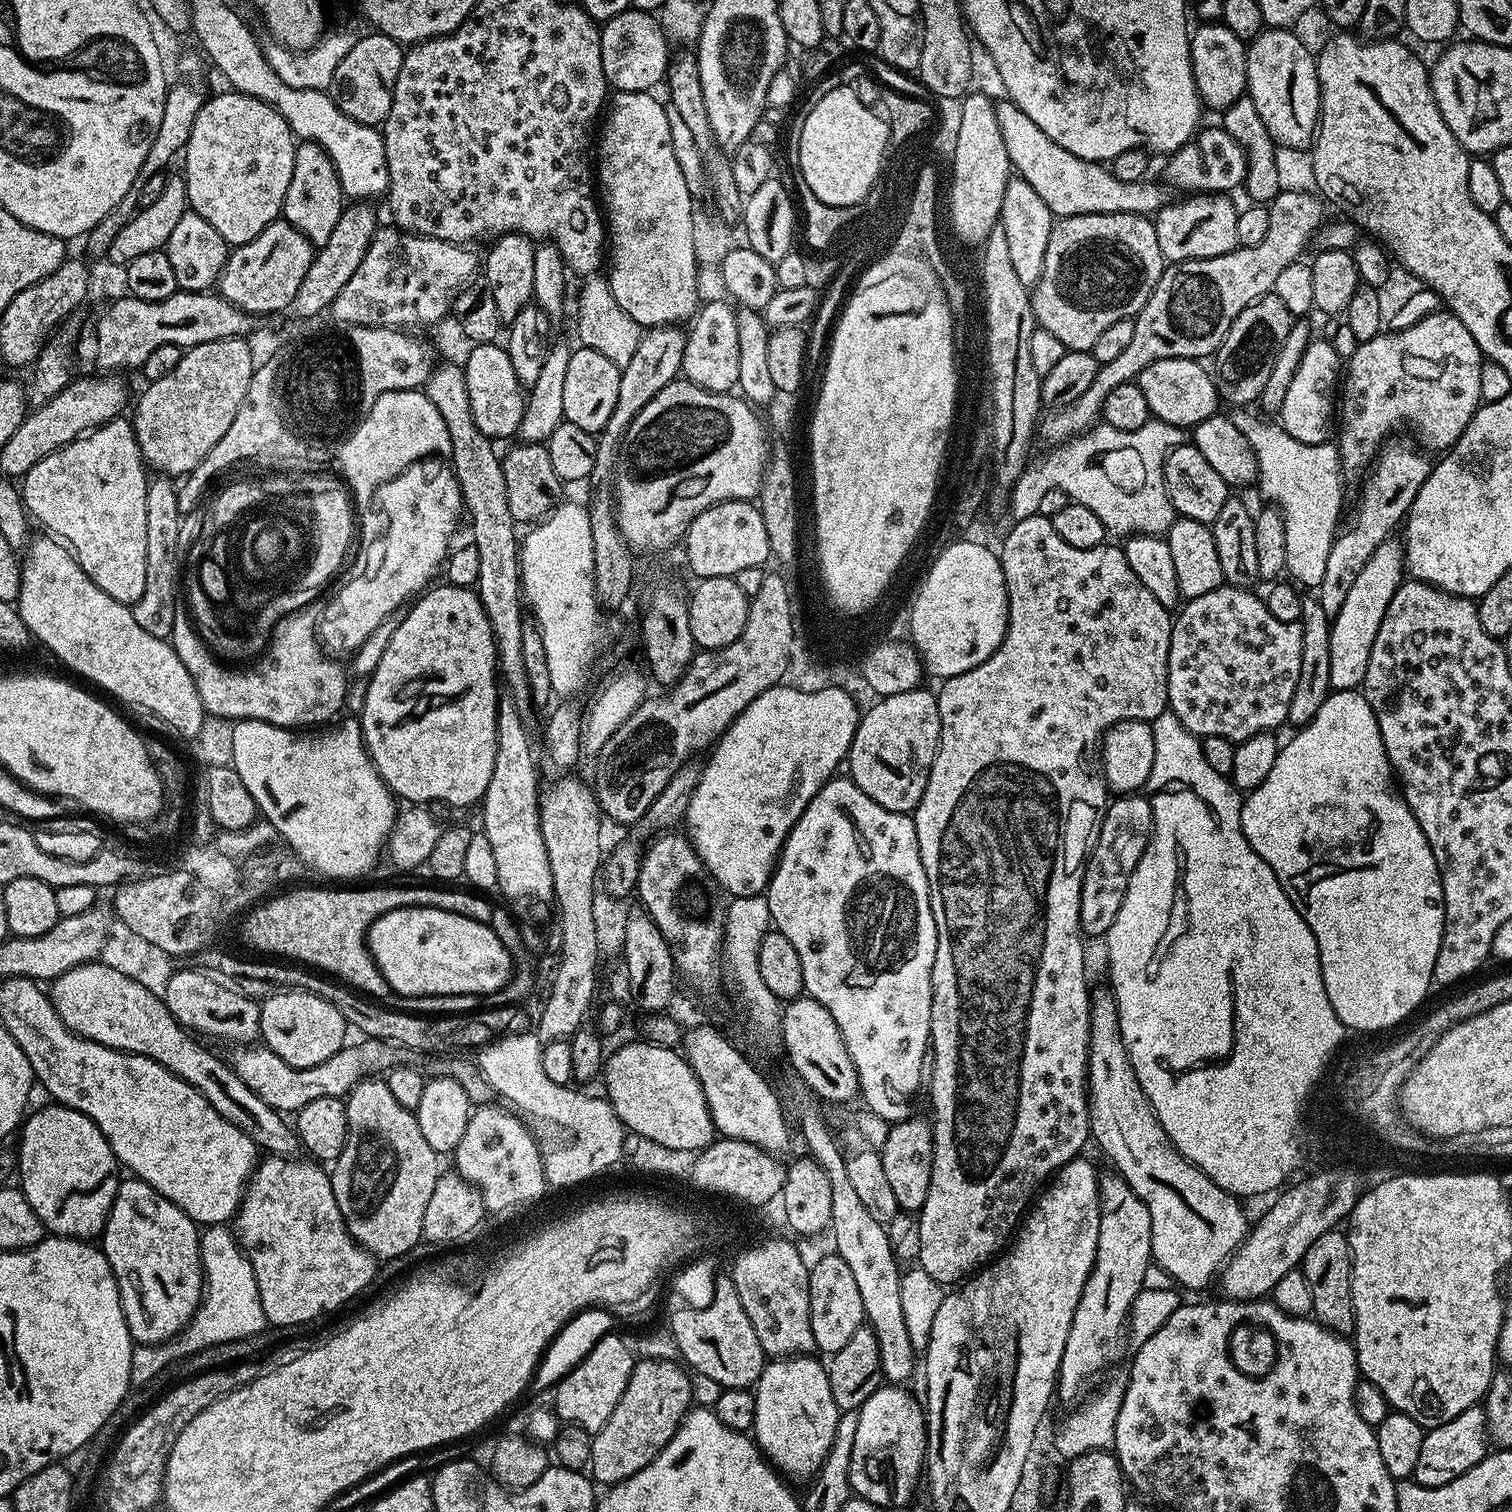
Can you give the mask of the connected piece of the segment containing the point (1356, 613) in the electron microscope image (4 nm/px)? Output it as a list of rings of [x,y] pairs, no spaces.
[[[1389,538],[1384,541],[1370,562],[1366,562],[1362,574],[1354,581],[1354,587],[1346,594],[1342,610],[1331,617],[1330,630],[1330,682],[1337,692],[1350,692],[1359,689],[1366,678],[1366,666],[1370,666],[1370,650],[1374,650],[1374,638],[1378,638],[1378,626],[1386,618],[1386,606],[1390,598],[1400,589],[1406,579],[1404,546],[1399,539]]]

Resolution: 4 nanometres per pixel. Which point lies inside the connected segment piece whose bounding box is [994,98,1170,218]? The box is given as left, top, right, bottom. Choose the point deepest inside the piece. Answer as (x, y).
(1071, 186)

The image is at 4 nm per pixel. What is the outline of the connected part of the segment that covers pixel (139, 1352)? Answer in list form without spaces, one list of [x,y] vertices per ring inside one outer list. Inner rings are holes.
[[[208,1226],[200,1238],[200,1260],[204,1263],[204,1299],[192,1316],[192,1321],[175,1338],[163,1344],[136,1344],[130,1358],[132,1384],[148,1384],[163,1368],[171,1366],[183,1356],[192,1358],[204,1348],[231,1340],[244,1340],[266,1328],[262,1298],[254,1278],[252,1263],[236,1243],[233,1229],[228,1226]]]

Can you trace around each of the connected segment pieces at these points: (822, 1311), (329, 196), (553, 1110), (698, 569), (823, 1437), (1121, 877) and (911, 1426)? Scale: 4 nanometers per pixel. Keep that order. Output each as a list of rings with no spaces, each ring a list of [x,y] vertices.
[[[839,1254],[824,1256],[815,1265],[811,1265],[808,1273],[810,1282],[810,1330],[814,1330],[814,1342],[817,1349],[822,1353],[831,1354],[842,1350],[846,1342],[850,1342],[850,1337],[854,1335],[854,1330],[865,1327],[866,1317],[862,1306],[862,1294],[858,1294],[858,1282],[854,1282],[854,1273],[850,1271],[850,1266]]]
[[[300,142],[294,154],[294,174],[290,178],[290,190],[286,190],[283,219],[295,226],[317,249],[326,246],[338,218],[344,213],[346,197],[338,182],[334,162],[322,146],[311,142]]]
[[[516,1032],[512,1036],[502,1036],[485,1044],[479,1049],[478,1067],[484,1076],[486,1083],[492,1085],[495,1093],[509,1100],[511,1107],[517,1113],[525,1112],[528,1116],[533,1116],[536,1120],[541,1120],[548,1128],[556,1131],[556,1136],[548,1140],[547,1146],[543,1149],[544,1176],[547,1183],[554,1189],[572,1188],[575,1184],[580,1184],[583,1180],[592,1180],[595,1176],[600,1176],[609,1168],[615,1169],[616,1156],[621,1151],[622,1140],[625,1136],[626,1129],[624,1124],[618,1118],[618,1114],[612,1109],[607,1099],[596,1096],[587,1096],[584,1092],[579,1092],[579,1087],[565,1086],[553,1080],[544,1073],[542,1067],[542,1050],[544,1044],[541,1043],[537,1033]]]
[[[724,500],[720,504],[710,506],[690,522],[684,534],[682,549],[688,559],[688,568],[696,578],[722,578],[723,576],[736,577],[738,570],[750,570],[767,565],[772,551],[766,538],[766,525],[762,522],[759,507],[751,500]]]
[[[809,1354],[769,1359],[754,1385],[756,1413],[751,1435],[768,1463],[792,1482],[815,1477],[834,1446],[834,1430],[840,1421],[841,1410],[830,1394],[828,1369],[816,1358]]]
[[[1124,794],[1109,803],[1099,836],[1085,861],[1083,885],[1080,887],[1079,918],[1081,931],[1087,936],[1107,935],[1121,909],[1130,876],[1137,868],[1152,834],[1151,801],[1142,794]]]
[[[882,1386],[858,1410],[858,1435],[854,1437],[854,1454],[850,1454],[850,1486],[859,1499],[874,1502],[885,1510],[913,1503],[912,1495],[922,1484],[928,1455],[928,1422],[925,1409],[904,1386]]]

